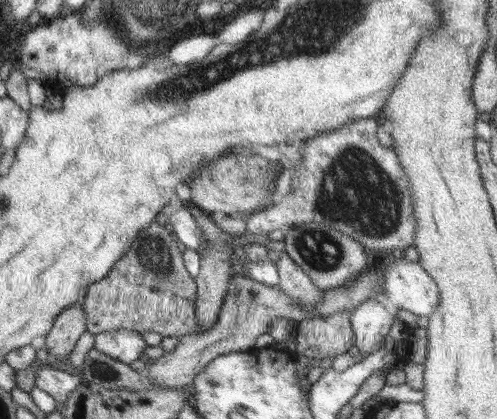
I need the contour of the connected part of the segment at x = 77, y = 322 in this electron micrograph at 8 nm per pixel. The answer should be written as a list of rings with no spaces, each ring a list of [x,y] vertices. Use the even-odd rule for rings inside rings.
[[[73,304],[71,308],[63,310],[63,312],[55,318],[49,334],[45,336],[45,348],[47,348],[47,352],[49,352],[47,356],[49,356],[51,364],[59,366],[57,362],[59,362],[59,358],[63,358],[65,364],[61,364],[61,366],[65,368],[65,366],[67,366],[67,356],[71,354],[77,338],[79,338],[85,330],[87,330],[87,318],[85,318],[83,306],[75,306],[75,304]]]

